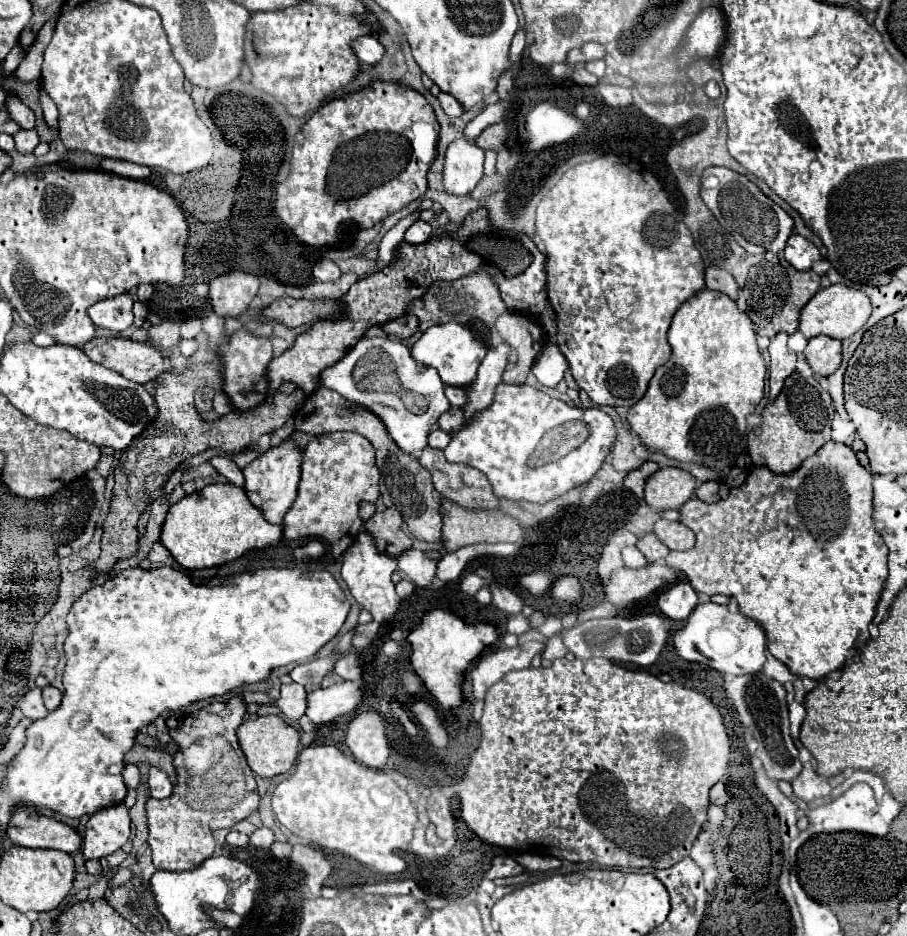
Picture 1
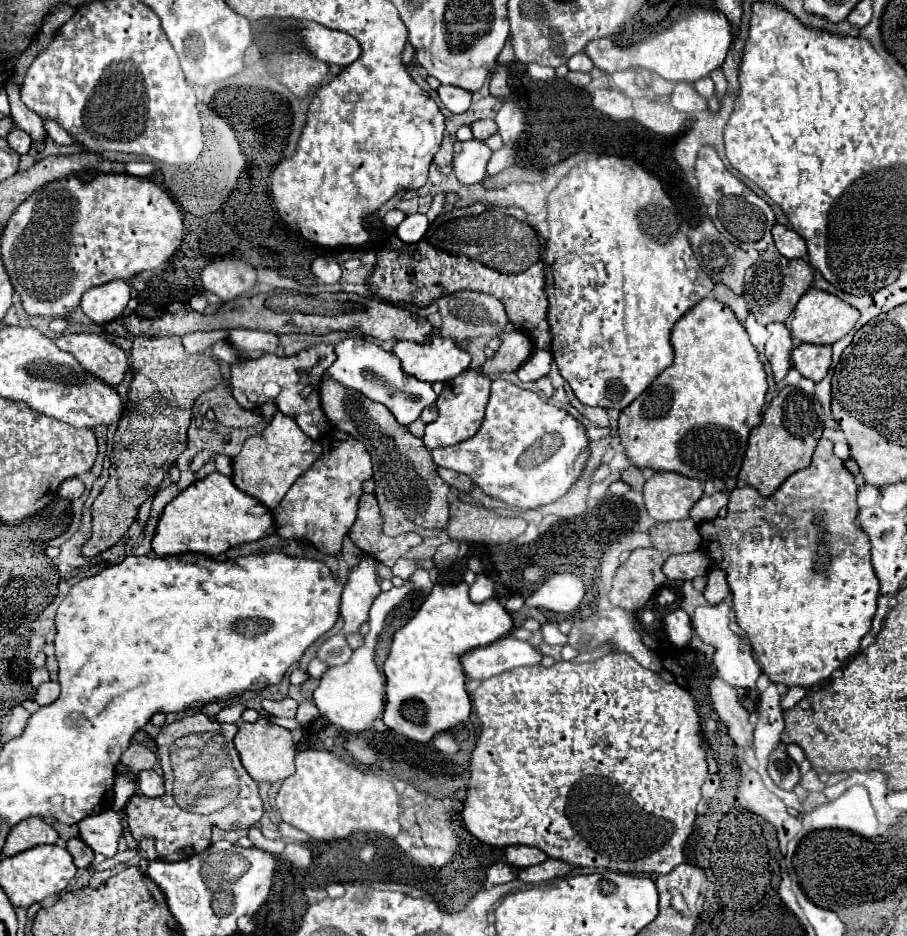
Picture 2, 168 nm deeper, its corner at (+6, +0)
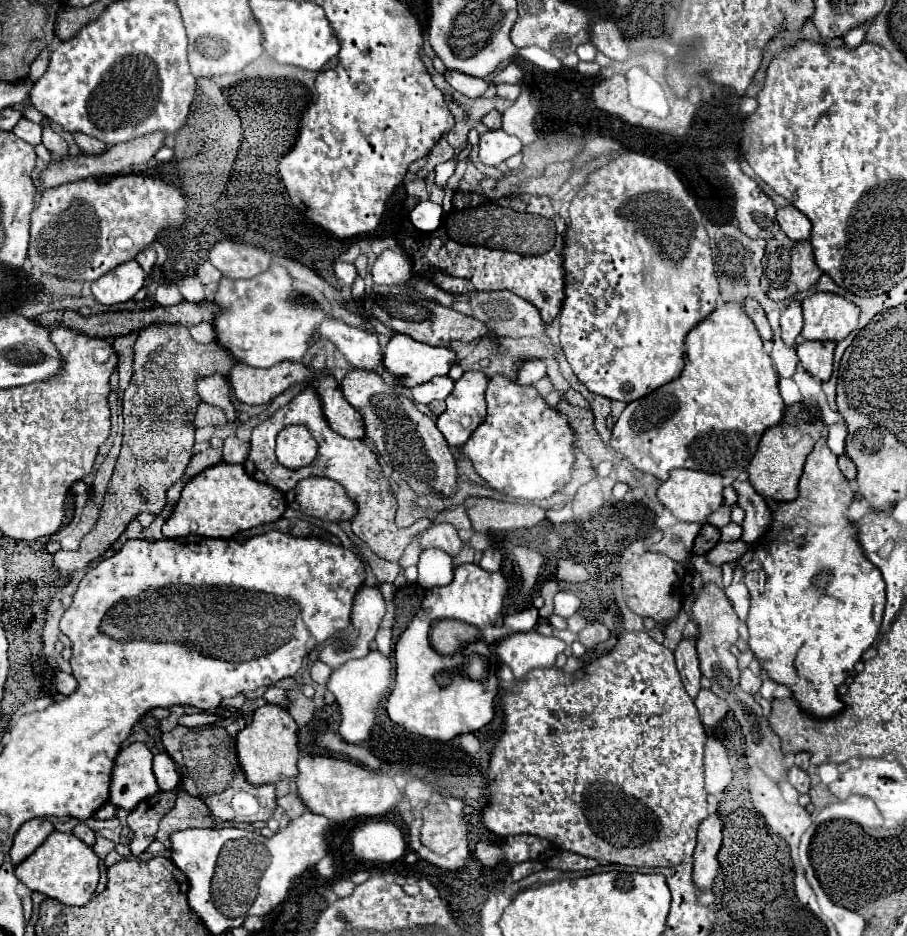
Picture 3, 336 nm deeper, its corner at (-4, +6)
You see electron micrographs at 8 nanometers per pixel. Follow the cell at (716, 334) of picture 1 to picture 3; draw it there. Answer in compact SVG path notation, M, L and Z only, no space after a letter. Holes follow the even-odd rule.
M722 304L688 332L682 376L652 394L630 402L612 426L610 446L628 458L636 470L652 474L662 482L674 468L692 468L710 474L718 472L726 480L736 480L738 474L746 472L764 430L780 424L784 410L786 406L778 392L778 374L762 348L756 326L742 312L740 304Z

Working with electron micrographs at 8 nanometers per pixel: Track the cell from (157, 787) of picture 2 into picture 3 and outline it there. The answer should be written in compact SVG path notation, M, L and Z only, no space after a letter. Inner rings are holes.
M156 754L154 756L154 764L152 764L152 770L154 770L154 776L156 776L156 782L160 786L162 792L172 792L178 782L180 782L180 774L176 770L176 764L174 760L168 756L168 754Z

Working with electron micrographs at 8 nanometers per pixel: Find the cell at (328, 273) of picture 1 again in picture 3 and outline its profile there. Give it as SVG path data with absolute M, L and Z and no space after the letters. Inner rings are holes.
M338 262L338 264L334 266L334 272L336 272L336 276L338 276L344 284L348 284L348 286L352 286L354 280L356 280L356 276L358 276L356 266L354 266L354 264L346 264L346 262Z

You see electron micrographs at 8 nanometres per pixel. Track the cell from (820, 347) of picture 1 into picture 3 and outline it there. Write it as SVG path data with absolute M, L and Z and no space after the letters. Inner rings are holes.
M802 342L796 346L796 354L806 372L826 382L832 374L834 346L834 342Z

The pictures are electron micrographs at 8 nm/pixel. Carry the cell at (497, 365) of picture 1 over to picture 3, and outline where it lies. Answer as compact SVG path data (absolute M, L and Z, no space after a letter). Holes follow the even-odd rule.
M464 372L446 398L446 412L436 418L438 430L450 446L462 446L486 418L484 390L488 378L482 372Z

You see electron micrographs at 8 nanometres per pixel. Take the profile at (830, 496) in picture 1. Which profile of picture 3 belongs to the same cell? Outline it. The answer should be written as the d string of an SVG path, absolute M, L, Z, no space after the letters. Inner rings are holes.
M820 438L808 460L806 460L806 466L804 466L804 474L800 478L800 494L794 502L784 502L784 504L776 504L776 510L772 512L774 516L774 522L772 522L772 528L764 534L762 538L762 546L758 546L754 550L754 558L750 564L744 566L744 582L750 590L750 614L748 614L748 620L746 620L746 626L748 626L748 632L750 632L750 650L756 654L760 666L766 670L768 678L778 682L778 684L784 684L792 690L792 696L796 700L796 704L802 708L802 712L806 712L808 716L812 718L834 718L836 714L840 714L844 710L844 704L840 702L840 696L838 696L838 686L842 686L848 678L848 674L854 670L856 662L862 658L862 654L872 646L872 642L876 640L878 636L878 630L880 630L880 622L882 622L882 614L884 614L884 604L886 604L886 592L884 592L884 582L882 582L882 576L880 576L880 570L876 566L872 566L866 556L862 556L862 548L858 546L856 542L856 530L852 526L850 520L844 518L844 512L846 508L850 506L850 502L854 500L854 492L850 488L850 484L846 482L844 474L840 472L838 468L838 462L836 462L836 454L826 446L826 440Z

